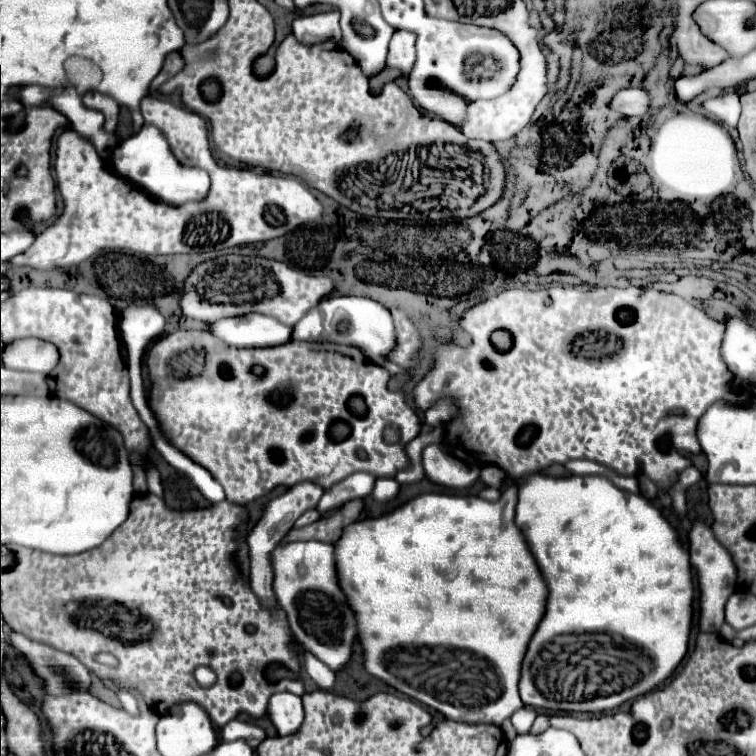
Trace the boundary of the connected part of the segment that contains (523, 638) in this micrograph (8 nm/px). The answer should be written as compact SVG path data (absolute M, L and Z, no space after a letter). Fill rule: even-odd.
M515 485L505 487L501 499L495 503L475 495L430 492L407 501L405 505L399 505L397 509L381 517L351 523L343 529L339 541L335 541L337 579L341 591L345 593L347 605L355 615L357 639L363 647L365 671L453 721L491 723L501 727L505 719L509 719L517 709L523 707L523 701L517 693L519 669L527 651L527 643L543 617L547 591L539 567L533 555L529 555L525 537L513 523L515 505ZM437 645L451 651L469 651L479 661L483 659L483 665L489 665L477 669L481 671L481 691L473 691L473 695L477 697L475 705L453 703L455 691L447 691L447 701L441 701L435 687L431 691L431 681L435 679L429 679L425 675L387 671L387 653L393 653L395 649L419 649ZM479 695L487 697L487 701L479 703Z

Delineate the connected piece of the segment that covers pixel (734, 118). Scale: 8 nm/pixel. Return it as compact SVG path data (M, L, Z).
M735 89L723 91L721 95L703 101L703 109L707 117L725 127L735 127L741 115L741 105L739 105L739 95Z

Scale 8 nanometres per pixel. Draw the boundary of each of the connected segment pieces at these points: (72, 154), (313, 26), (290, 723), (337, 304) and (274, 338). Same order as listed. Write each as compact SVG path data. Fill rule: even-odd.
M147 95L145 123L153 123L167 135L169 145L179 161L209 171L211 189L207 197L179 207L161 203L145 191L129 187L129 181L121 179L105 165L91 141L73 129L67 129L57 139L55 157L55 175L59 193L63 197L63 213L37 235L35 243L25 253L15 255L9 259L9 263L35 269L55 269L73 267L89 257L108 252L151 257L193 253L193 247L201 247L203 251L209 251L209 247L225 249L275 239L321 217L321 203L299 179L259 175L249 169L219 167L211 157L207 145L207 125L201 115ZM225 221L229 225L227 237L221 231Z
M329 11L329 13L319 13L311 17L299 17L293 21L293 35L297 41L305 45L321 43L331 37L339 39L341 29L339 29L339 11Z
M277 693L269 701L269 717L277 727L277 733L283 737L287 733L295 733L303 721L303 705L301 697L293 693Z
M325 297L309 309L293 327L293 339L297 341L331 341L331 343L345 343L357 347L369 361L383 363L387 361L387 353L395 347L395 329L391 321L391 313L379 303L369 297ZM345 323L343 329L339 325Z
M257 313L219 319L207 331L233 347L275 347L291 339L291 327Z

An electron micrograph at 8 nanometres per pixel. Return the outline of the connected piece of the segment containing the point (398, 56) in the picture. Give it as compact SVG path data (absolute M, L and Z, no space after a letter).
M395 31L395 33L393 33L393 39L391 39L391 43L389 43L387 67L399 69L399 71L401 71L401 77L409 79L413 65L415 65L413 33L409 33L409 31Z

